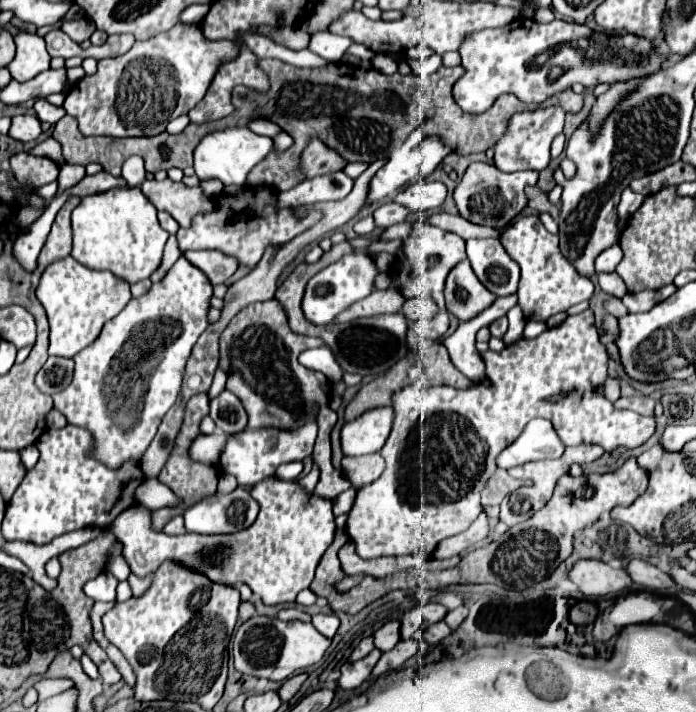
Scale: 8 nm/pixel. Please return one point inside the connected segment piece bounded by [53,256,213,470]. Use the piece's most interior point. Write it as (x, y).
(124, 382)

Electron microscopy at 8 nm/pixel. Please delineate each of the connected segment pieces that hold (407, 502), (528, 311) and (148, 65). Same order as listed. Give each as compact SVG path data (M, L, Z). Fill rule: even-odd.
M591 310L567 316L559 326L547 328L533 340L521 338L519 342L505 346L501 352L481 352L481 358L485 362L485 378L489 386L483 382L475 382L471 388L419 388L417 384L409 384L393 394L395 418L391 434L379 450L385 460L385 470L375 482L357 490L355 502L347 512L347 534L355 542L359 556L399 556L413 554L415 550L431 554L443 538L467 530L481 514L479 492L495 472L495 456L523 432L531 418L547 418L565 446L577 446L581 442L597 444L607 452L641 446L655 432L653 418L645 418L631 410L617 410L603 394L599 394L599 388L607 380L607 354L599 342ZM559 392L567 394L561 400L551 402L549 398Z
M537 216L515 218L501 234L503 248L507 254L519 264L521 280L517 290L517 304L521 306L527 320L545 322L549 316L557 312L565 312L577 302L589 300L593 294L593 282L583 278L575 266L567 262L567 258L559 250L559 236L545 230Z
M177 24L171 30L157 34L157 38L135 42L133 48L121 56L99 60L99 68L93 76L85 76L71 86L63 108L77 120L83 136L157 136L165 130L169 120L187 114L191 106L205 96L219 66L235 58L235 54L239 54L239 50L235 50L235 42L211 42L203 32L199 32L199 26Z

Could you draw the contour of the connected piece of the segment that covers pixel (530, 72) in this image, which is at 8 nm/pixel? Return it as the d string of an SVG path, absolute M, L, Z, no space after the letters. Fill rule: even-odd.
M515 18L515 22L503 28L467 34L459 46L459 54L465 74L455 82L453 98L461 110L471 114L481 114L491 108L499 94L515 94L523 102L541 104L575 82L591 88L631 78L649 78L667 62L667 56L663 56L653 42L647 42L647 38L595 32L587 24L561 18L549 24L539 24L531 18Z

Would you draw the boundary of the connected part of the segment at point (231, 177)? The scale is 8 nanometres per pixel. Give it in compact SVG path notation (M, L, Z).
M245 126L227 128L227 130L221 130L221 132L211 132L195 148L195 164L193 164L193 168L195 168L195 174L201 180L217 178L225 186L227 184L245 184L247 174L251 172L251 168L255 168L271 152L271 148L273 148L271 138L259 136L259 134L251 132Z

